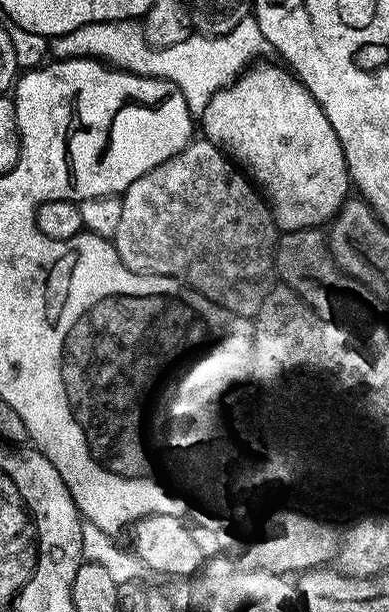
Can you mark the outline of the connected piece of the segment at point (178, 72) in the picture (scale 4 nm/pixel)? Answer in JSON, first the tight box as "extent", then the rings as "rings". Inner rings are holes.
{"extent":[49,17,269,117],"rings":[[[244,17],[229,33],[213,36],[192,33],[185,41],[165,49],[149,46],[143,36],[142,26],[136,20],[101,21],[54,36],[50,40],[49,51],[55,59],[98,59],[117,71],[173,81],[173,85],[181,89],[185,105],[191,110],[192,116],[199,117],[213,93],[234,83],[256,62],[255,55],[268,54],[269,48],[267,38],[261,33],[254,17]]]}

